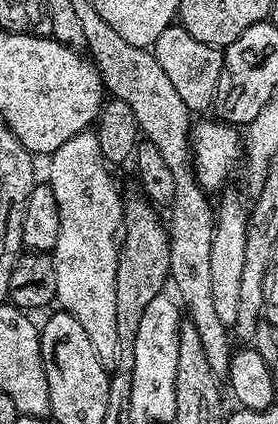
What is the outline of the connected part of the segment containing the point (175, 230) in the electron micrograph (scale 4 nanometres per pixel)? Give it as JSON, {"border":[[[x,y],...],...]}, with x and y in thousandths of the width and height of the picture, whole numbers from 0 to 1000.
{"border":[[[475,106],[457,127],[439,125],[439,120],[446,123],[439,113],[428,116],[378,118],[356,137],[338,137],[335,151],[371,186],[374,212],[410,236],[464,243],[478,271],[493,271],[504,316],[525,330],[543,333],[550,347],[565,347],[565,356],[579,356],[579,375],[594,375],[608,403],[622,403],[622,425],[637,429],[637,450],[622,460],[608,486],[608,500],[615,500],[615,521],[608,512],[608,557],[615,564],[615,580],[608,583],[612,660],[622,665],[622,682],[629,672],[633,686],[626,684],[626,689],[665,731],[669,755],[687,757],[694,771],[709,771],[709,790],[723,790],[723,809],[737,816],[737,837],[752,844],[752,866],[766,866],[766,884],[802,894],[813,892],[831,863],[838,814],[817,807],[817,785],[824,795],[820,759],[802,741],[781,733],[781,722],[766,717],[766,646],[752,623],[752,601],[759,599],[759,575],[773,552],[781,502],[766,491],[766,474],[759,483],[755,469],[745,467],[755,465],[748,448],[727,446],[712,427],[701,425],[701,394],[687,366],[694,269],[683,257],[665,252],[651,224],[637,224],[622,196],[594,179],[594,165],[583,163],[579,149],[565,149],[554,123],[540,113],[514,106]]]}

